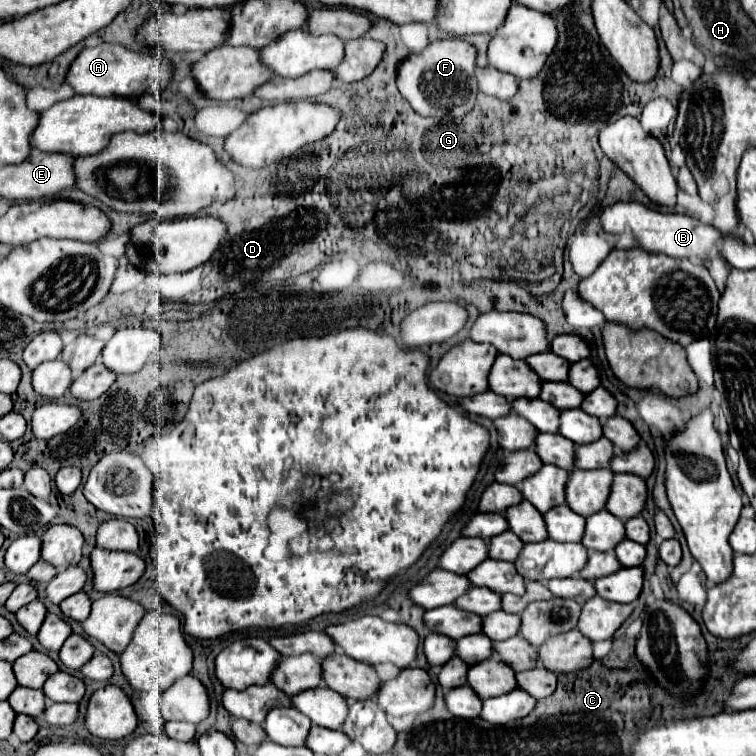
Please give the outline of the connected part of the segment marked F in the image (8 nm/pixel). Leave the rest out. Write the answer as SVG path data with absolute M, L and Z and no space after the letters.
M443 39L429 43L421 53L411 53L397 69L399 93L423 117L465 115L473 109L477 97L475 83L475 47L461 39Z

